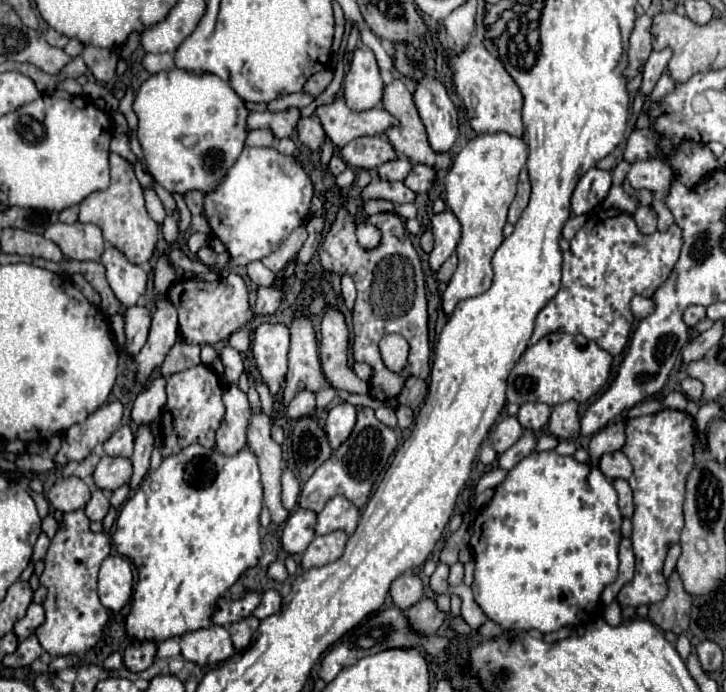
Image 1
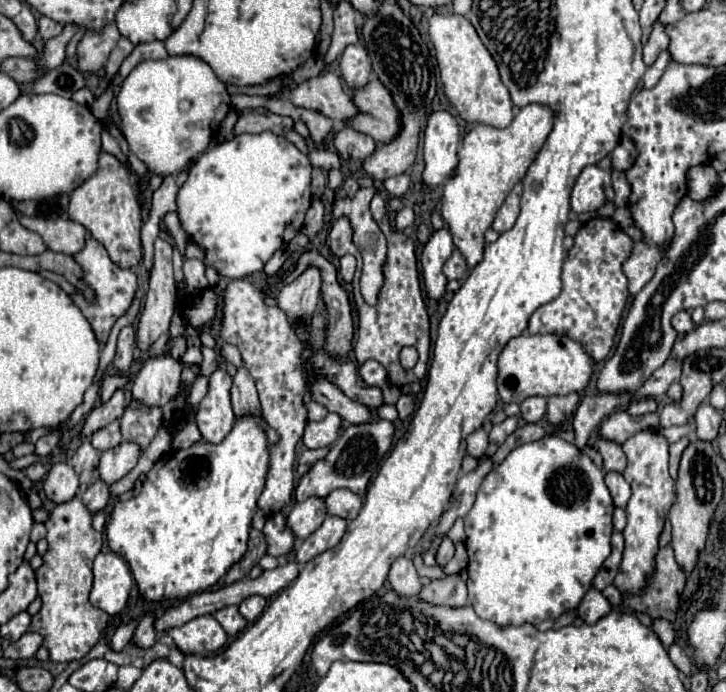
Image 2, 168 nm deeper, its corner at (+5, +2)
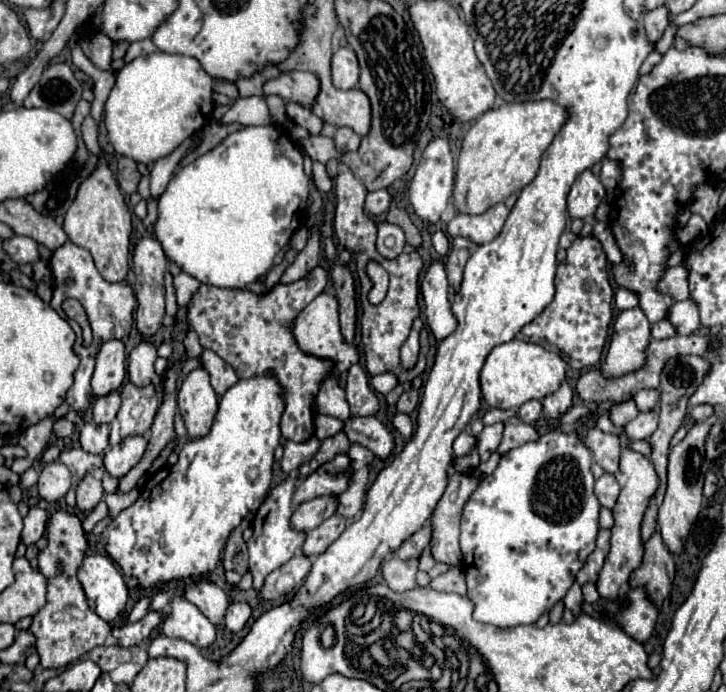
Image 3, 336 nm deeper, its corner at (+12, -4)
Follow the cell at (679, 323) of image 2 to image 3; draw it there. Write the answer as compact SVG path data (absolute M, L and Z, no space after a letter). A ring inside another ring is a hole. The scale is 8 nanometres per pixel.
M662 320L662 322L658 322L656 326L652 324L652 338L654 340L662 340L662 338L670 338L670 336L674 336L676 334L676 330L672 328L672 324L668 322L668 320Z

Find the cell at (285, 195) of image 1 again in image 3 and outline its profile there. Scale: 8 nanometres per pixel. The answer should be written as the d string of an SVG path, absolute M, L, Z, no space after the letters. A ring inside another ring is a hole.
M268 124L268 126L244 126L244 128L228 134L214 150L198 156L194 162L180 168L172 176L170 184L166 186L166 190L158 198L158 220L154 224L154 236L162 244L168 260L176 262L182 268L182 272L194 276L200 284L208 284L208 286L216 286L216 288L246 288L248 284L260 280L272 268L274 256L282 250L282 246L288 244L294 230L304 220L306 200L308 200L308 178L306 178L304 168L302 168L302 150L298 148L298 144L288 134L282 134L272 124Z

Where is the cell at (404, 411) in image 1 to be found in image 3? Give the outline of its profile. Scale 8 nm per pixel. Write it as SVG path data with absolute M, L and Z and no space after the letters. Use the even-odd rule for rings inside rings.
M406 390L406 392L400 396L400 400L398 400L396 408L398 408L398 412L412 414L412 412L416 410L416 406L418 406L418 400L420 400L418 390Z

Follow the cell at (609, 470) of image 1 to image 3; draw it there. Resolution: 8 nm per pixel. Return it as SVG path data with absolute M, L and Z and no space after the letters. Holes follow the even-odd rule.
M590 428L586 434L586 446L594 452L594 460L604 472L614 474L620 462L620 438L616 434L604 434L600 428Z

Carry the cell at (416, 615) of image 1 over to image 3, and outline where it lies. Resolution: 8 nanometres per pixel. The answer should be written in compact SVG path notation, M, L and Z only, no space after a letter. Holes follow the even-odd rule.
M450 568L448 572L440 574L430 582L430 588L438 592L456 592L456 594L466 594L466 584L464 584L464 570L462 568Z

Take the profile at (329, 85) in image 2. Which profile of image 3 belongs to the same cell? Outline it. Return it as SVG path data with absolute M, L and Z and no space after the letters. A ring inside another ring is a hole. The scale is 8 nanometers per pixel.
M282 72L280 76L268 80L264 84L264 94L276 94L286 102L298 102L302 106L310 106L318 96L318 78L312 72Z

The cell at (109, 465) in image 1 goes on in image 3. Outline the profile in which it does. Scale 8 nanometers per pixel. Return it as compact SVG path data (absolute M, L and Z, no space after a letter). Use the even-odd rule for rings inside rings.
M128 436L128 440L122 440L104 454L104 468L112 476L122 478L130 468L134 468L140 462L146 448L148 440L144 436Z

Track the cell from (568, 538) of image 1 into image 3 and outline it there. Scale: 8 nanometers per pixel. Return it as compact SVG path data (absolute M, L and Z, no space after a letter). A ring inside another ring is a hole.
M548 430L540 440L506 452L498 468L472 492L462 512L460 548L464 554L468 598L476 606L474 618L478 622L498 628L534 624L540 614L550 612L550 608L564 598L576 572L596 546L600 504L594 496L590 466L592 452L588 452L588 446L578 434Z

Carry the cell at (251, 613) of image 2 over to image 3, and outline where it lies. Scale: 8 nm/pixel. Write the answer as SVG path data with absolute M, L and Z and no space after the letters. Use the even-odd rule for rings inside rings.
M232 602L232 604L226 608L226 616L224 616L226 628L228 628L230 632L240 632L240 630L246 626L250 614L252 614L252 610L250 610L248 604L244 604L244 602Z

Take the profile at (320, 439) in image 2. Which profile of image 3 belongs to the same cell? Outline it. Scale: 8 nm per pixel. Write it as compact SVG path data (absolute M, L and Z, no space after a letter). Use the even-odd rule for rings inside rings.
M316 436L310 438L310 440L306 440L306 442L302 442L302 444L296 444L296 442L290 442L290 440L288 440L288 442L284 444L284 458L282 458L282 462L280 462L282 470L284 470L286 474L298 470L304 462L308 462L308 460L316 454L318 446L320 446L320 440L318 440Z

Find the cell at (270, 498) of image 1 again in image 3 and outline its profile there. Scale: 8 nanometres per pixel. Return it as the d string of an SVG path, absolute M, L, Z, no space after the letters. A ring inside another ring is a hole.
M204 350L200 354L200 362L202 362L202 368L208 372L210 376L210 384L212 388L216 390L218 396L222 396L232 384L238 382L238 376L236 372L232 370L230 364L226 364L220 356L216 356L212 350Z

